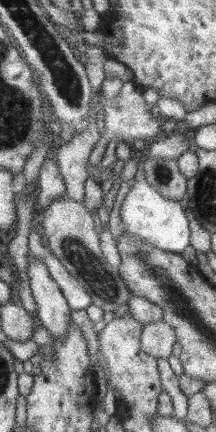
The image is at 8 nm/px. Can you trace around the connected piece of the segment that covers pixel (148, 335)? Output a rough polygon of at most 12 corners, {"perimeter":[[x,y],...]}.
{"perimeter":[[163,319],[145,324],[141,348],[168,359],[176,341]]}

